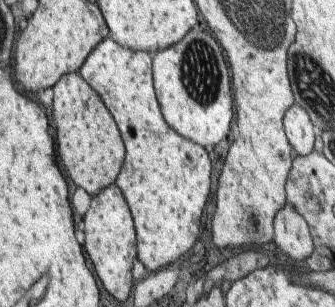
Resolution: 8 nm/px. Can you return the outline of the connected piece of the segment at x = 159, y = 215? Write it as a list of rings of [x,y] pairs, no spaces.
[[[107,37],[95,46],[95,54],[87,57],[78,73],[106,103],[125,139],[126,160],[118,174],[116,185],[125,195],[131,214],[134,214],[139,262],[149,272],[159,272],[162,268],[175,265],[195,244],[199,234],[199,216],[203,214],[203,208],[211,194],[213,166],[211,158],[207,156],[207,150],[179,136],[176,130],[171,130],[166,118],[163,118],[162,108],[159,108],[160,102],[157,102],[158,94],[155,94],[156,90],[153,88],[153,57],[147,52],[127,50],[127,47],[121,46],[115,39]]]

